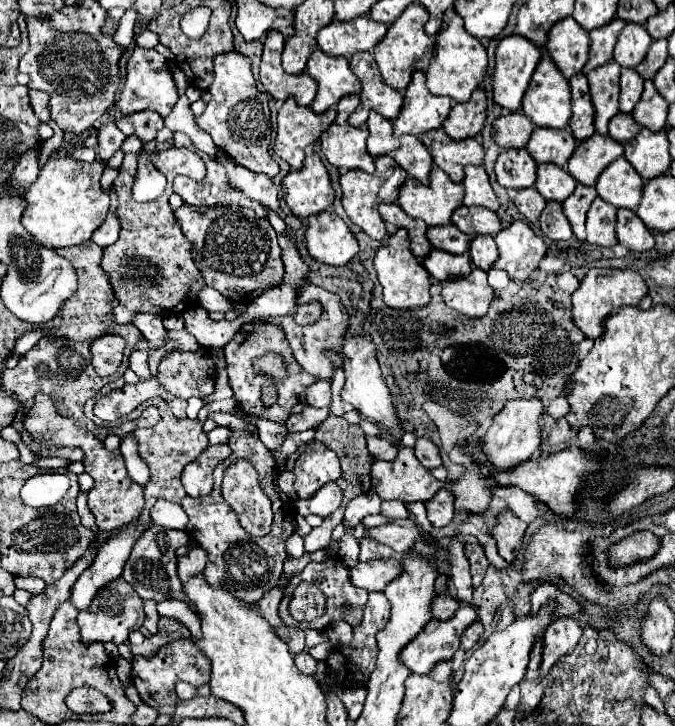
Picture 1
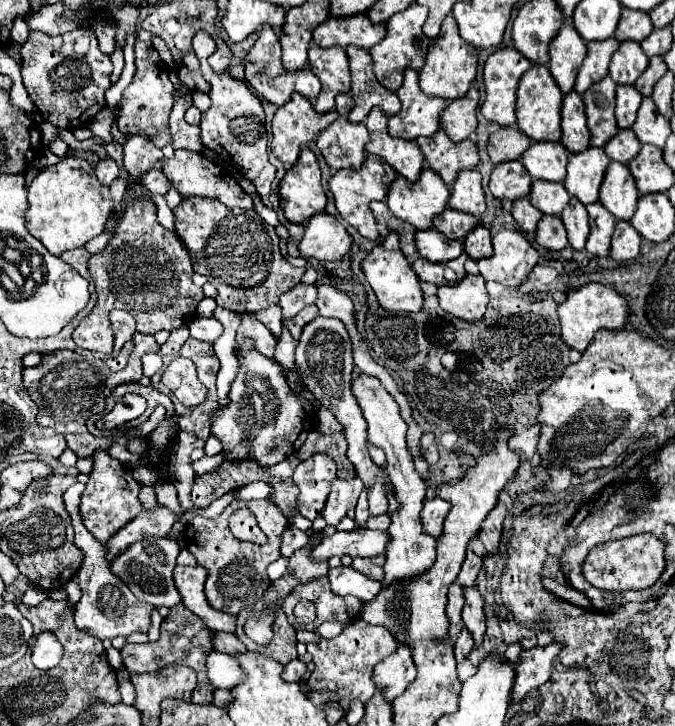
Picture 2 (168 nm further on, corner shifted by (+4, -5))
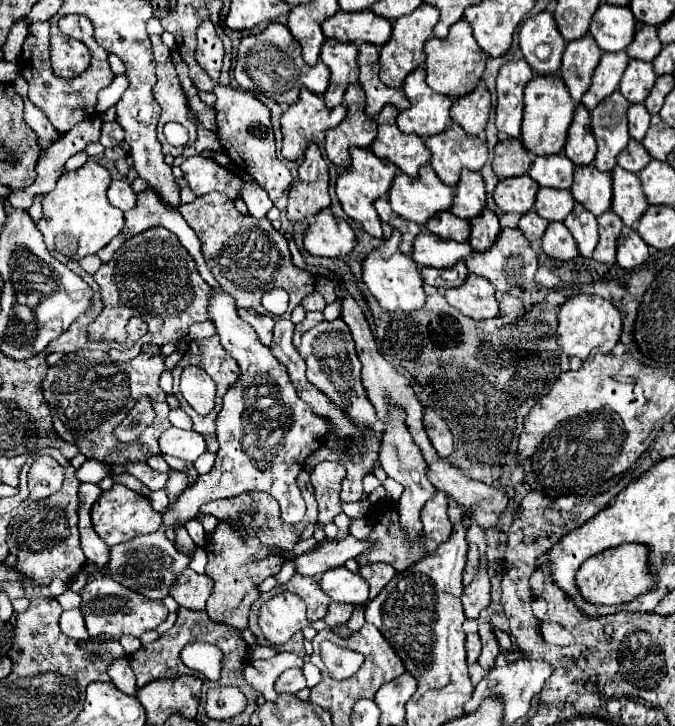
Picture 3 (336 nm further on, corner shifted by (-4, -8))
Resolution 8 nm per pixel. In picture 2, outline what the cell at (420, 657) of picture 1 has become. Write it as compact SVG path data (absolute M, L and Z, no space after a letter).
M399 645L397 651L393 651L389 657L385 657L385 661L375 665L373 681L379 689L383 689L387 701L399 697L405 691L407 683L415 679L415 665L411 653L413 649L409 649L407 645Z

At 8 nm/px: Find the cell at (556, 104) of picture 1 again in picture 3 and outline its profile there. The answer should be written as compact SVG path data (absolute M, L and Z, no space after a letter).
M535 76L525 86L525 114L523 114L523 146L535 156L559 154L567 140L567 130L573 120L575 102L559 76Z

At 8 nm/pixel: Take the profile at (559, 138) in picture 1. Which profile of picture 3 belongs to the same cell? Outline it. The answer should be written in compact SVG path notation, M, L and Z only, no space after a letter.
M565 154L537 156L529 168L529 176L547 188L569 188L573 184L573 162Z

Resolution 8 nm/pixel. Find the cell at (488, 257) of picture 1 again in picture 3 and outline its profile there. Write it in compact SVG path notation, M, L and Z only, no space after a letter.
M485 208L485 212L481 212L481 216L475 216L469 224L471 224L469 244L477 252L485 252L495 242L497 234L501 230L497 214L487 210L487 208Z

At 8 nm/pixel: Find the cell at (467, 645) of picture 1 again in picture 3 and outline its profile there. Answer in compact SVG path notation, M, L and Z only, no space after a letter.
M467 634L467 664L475 664L479 652L481 652L479 634Z

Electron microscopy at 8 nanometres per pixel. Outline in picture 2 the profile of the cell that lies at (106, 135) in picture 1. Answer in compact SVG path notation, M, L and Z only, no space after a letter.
M107 155L105 159L101 159L101 161L97 163L95 173L97 173L97 177L99 177L99 181L101 181L101 183L109 185L109 183L117 177L117 173L119 173L119 165L115 163L115 159L113 159L113 157L109 157L109 155Z

